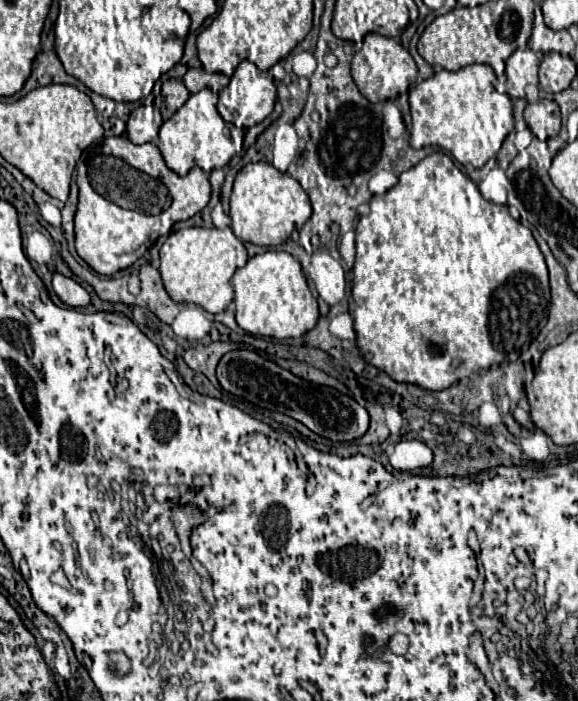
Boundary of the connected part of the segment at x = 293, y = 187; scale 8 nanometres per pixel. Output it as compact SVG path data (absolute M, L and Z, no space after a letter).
M256 162L244 166L234 180L234 192L230 198L232 230L242 242L258 246L280 246L294 230L300 230L312 214L310 200L302 186L288 174L276 170L268 162Z

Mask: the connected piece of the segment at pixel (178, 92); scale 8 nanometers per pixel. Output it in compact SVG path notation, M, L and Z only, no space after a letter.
M172 78L166 80L162 84L162 118L168 120L188 100L188 96L190 92L182 82Z

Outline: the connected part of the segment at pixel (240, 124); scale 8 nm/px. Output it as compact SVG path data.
M242 60L230 78L230 84L220 92L218 112L226 122L232 122L236 128L252 128L274 110L274 104L276 104L274 80L268 76L268 72L258 70L252 62Z

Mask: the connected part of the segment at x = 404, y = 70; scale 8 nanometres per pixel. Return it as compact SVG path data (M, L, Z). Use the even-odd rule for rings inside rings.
M368 34L362 48L354 54L352 78L364 98L370 102L386 102L408 93L410 84L416 80L416 64L408 50L404 50L396 40L382 34Z

